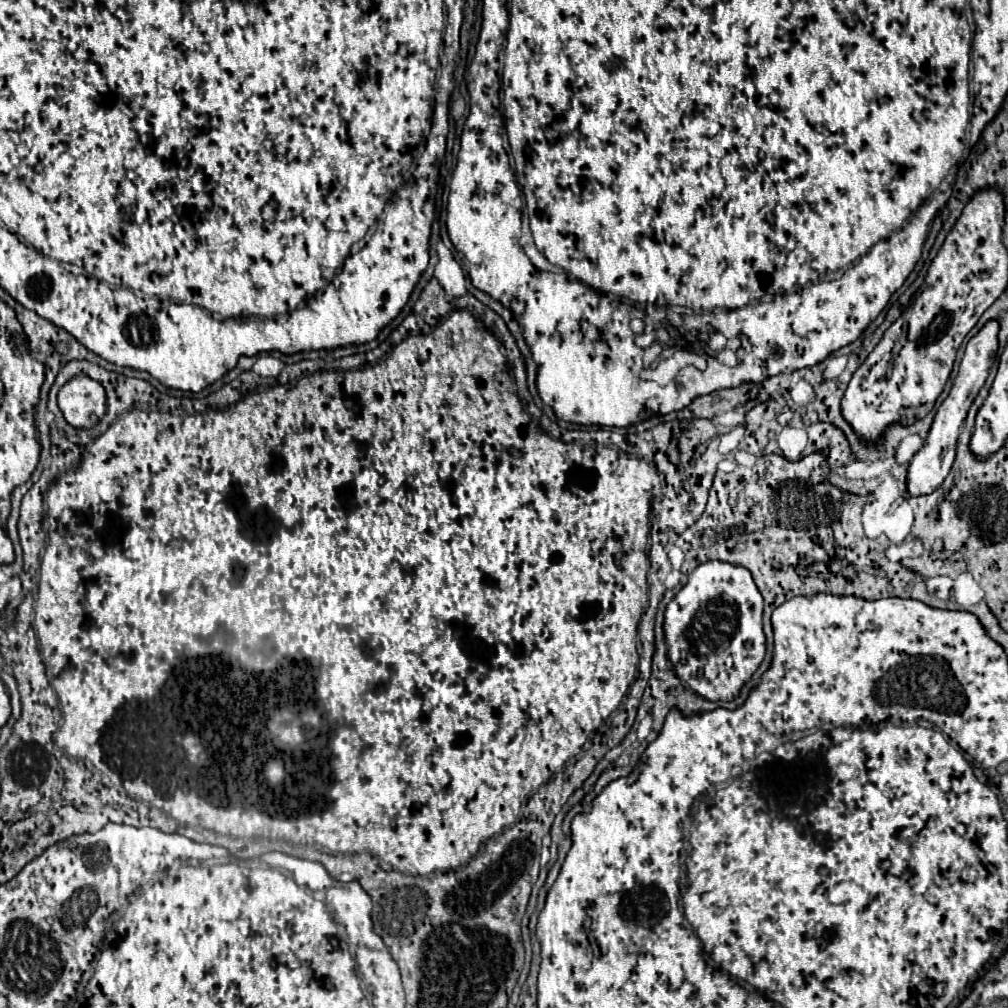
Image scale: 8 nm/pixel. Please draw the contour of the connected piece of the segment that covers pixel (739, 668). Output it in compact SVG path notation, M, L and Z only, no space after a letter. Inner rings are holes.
M707 561L701 563L691 575L687 585L675 595L665 611L665 635L667 651L679 679L697 695L709 701L733 701L745 681L757 671L765 657L765 635L763 635L763 597L743 565Z

